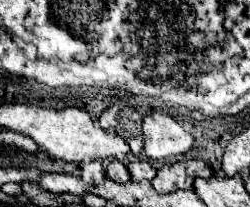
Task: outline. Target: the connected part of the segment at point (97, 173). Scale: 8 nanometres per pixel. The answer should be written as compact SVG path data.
M89 162L83 166L83 176L81 176L87 184L101 184L103 180L107 180L105 176L105 164L103 162Z

